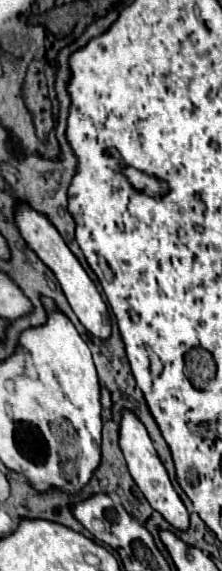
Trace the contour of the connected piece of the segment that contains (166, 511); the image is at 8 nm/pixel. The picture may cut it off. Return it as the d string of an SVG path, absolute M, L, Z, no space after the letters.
M124 411L122 415L122 427L120 427L120 449L126 457L126 463L128 463L128 469L130 469L130 475L132 479L136 481L136 485L140 487L142 495L148 499L148 503L152 505L152 509L156 509L174 529L178 531L188 531L190 527L190 515L182 503L182 499L178 497L178 493L174 491L172 487L172 481L144 429L144 425L138 421L138 417L130 411Z

